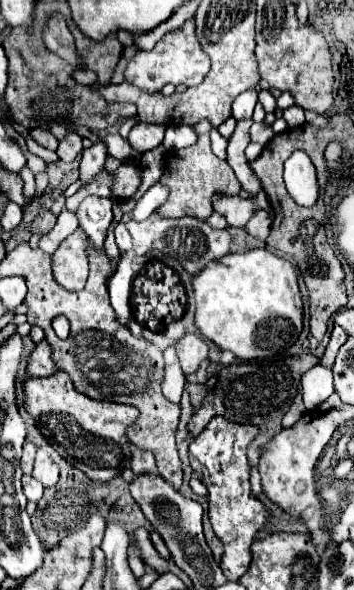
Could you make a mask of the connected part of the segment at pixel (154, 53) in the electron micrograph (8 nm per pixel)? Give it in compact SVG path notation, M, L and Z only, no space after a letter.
M188 19L180 29L166 33L154 45L152 51L138 51L128 61L124 77L130 85L134 85L146 93L154 93L154 91L162 91L162 87L168 83L186 85L186 87L200 85L208 71L210 71L210 57L202 51L202 45L198 43L194 19Z

